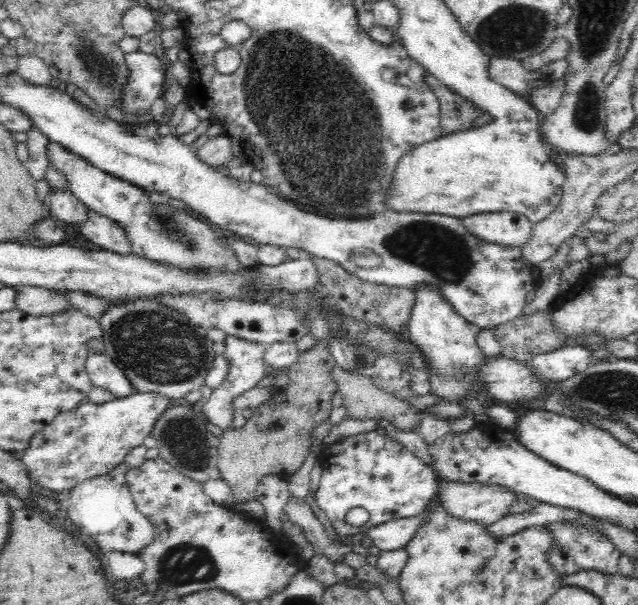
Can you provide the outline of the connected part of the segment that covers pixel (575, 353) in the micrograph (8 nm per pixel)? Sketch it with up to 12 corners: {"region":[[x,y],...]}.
{"region":[[562,345],[529,357],[534,374],[562,382],[593,363],[593,347]]}

